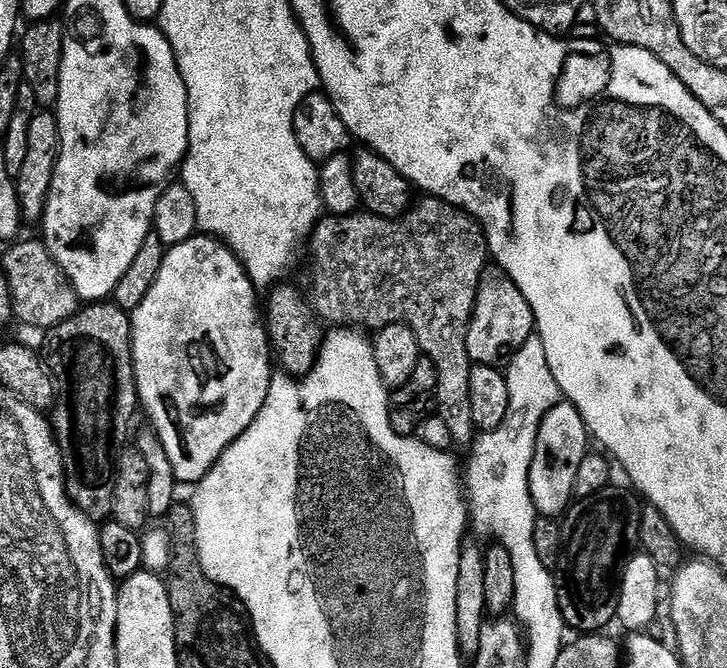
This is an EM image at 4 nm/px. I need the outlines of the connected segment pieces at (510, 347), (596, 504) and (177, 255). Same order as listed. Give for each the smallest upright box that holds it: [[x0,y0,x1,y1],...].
[[466,270,535,368],[554,486,642,634],[131,234,274,486]]

